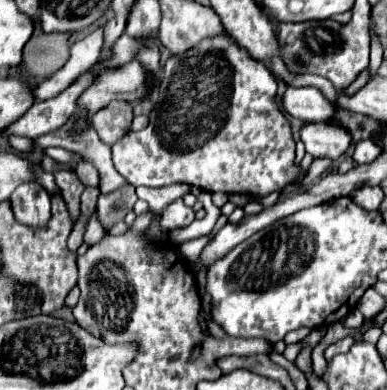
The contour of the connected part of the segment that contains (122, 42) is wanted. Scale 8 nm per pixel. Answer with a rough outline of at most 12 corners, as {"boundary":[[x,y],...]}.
{"boundary":[[123,34],[113,44],[113,56],[103,66],[115,68],[131,62],[139,40]]}

